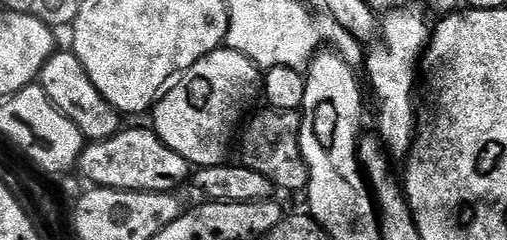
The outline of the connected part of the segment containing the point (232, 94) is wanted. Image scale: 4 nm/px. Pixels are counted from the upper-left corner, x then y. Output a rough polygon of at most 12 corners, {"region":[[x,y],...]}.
{"region":[[223,45],[173,80],[152,129],[195,168],[227,162],[260,68]]}

